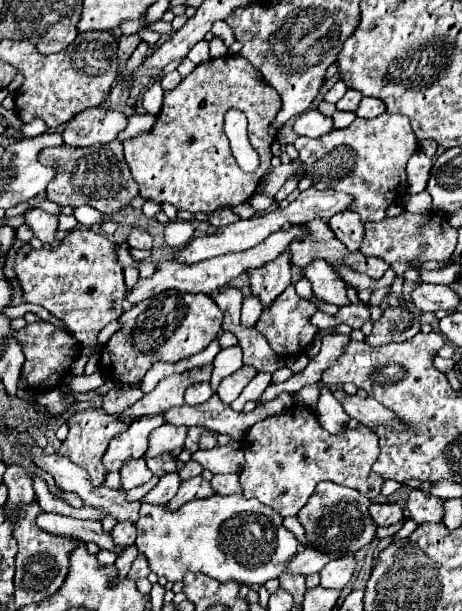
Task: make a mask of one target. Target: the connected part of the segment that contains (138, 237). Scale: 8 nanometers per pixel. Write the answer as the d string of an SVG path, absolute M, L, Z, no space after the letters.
M133 228L129 238L127 238L127 244L129 248L137 248L137 250L149 250L153 246L153 238L149 232L145 230L139 230L139 228Z

